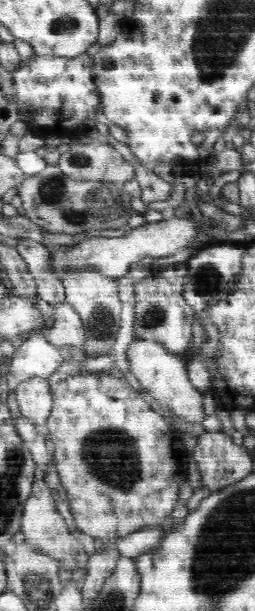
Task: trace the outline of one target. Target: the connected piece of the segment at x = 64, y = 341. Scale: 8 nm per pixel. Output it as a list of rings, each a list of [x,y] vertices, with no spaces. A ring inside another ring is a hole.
[[[68,301],[52,303],[55,324],[48,331],[44,330],[50,343],[66,352],[66,347],[74,345],[82,350],[84,332],[81,316]]]

